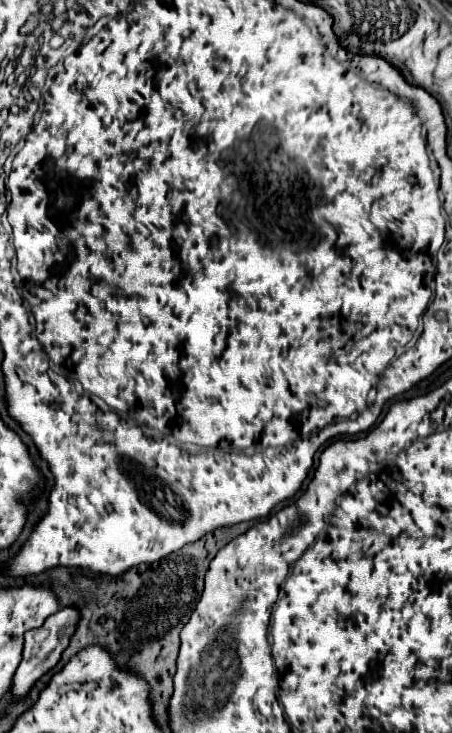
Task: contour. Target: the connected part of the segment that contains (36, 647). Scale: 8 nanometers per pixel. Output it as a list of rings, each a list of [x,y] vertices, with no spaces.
[[[68,605],[68,607],[62,607],[58,613],[50,615],[42,627],[38,629],[32,629],[26,633],[26,643],[24,643],[24,657],[22,657],[22,663],[18,665],[16,673],[14,673],[14,683],[12,683],[12,693],[16,699],[22,699],[30,687],[46,673],[50,671],[58,661],[60,661],[60,655],[62,651],[68,647],[68,641],[64,641],[62,637],[58,637],[58,629],[62,625],[66,625],[68,629],[68,637],[72,637],[74,629],[76,629],[76,623],[80,621],[80,611],[74,607],[74,605]]]

